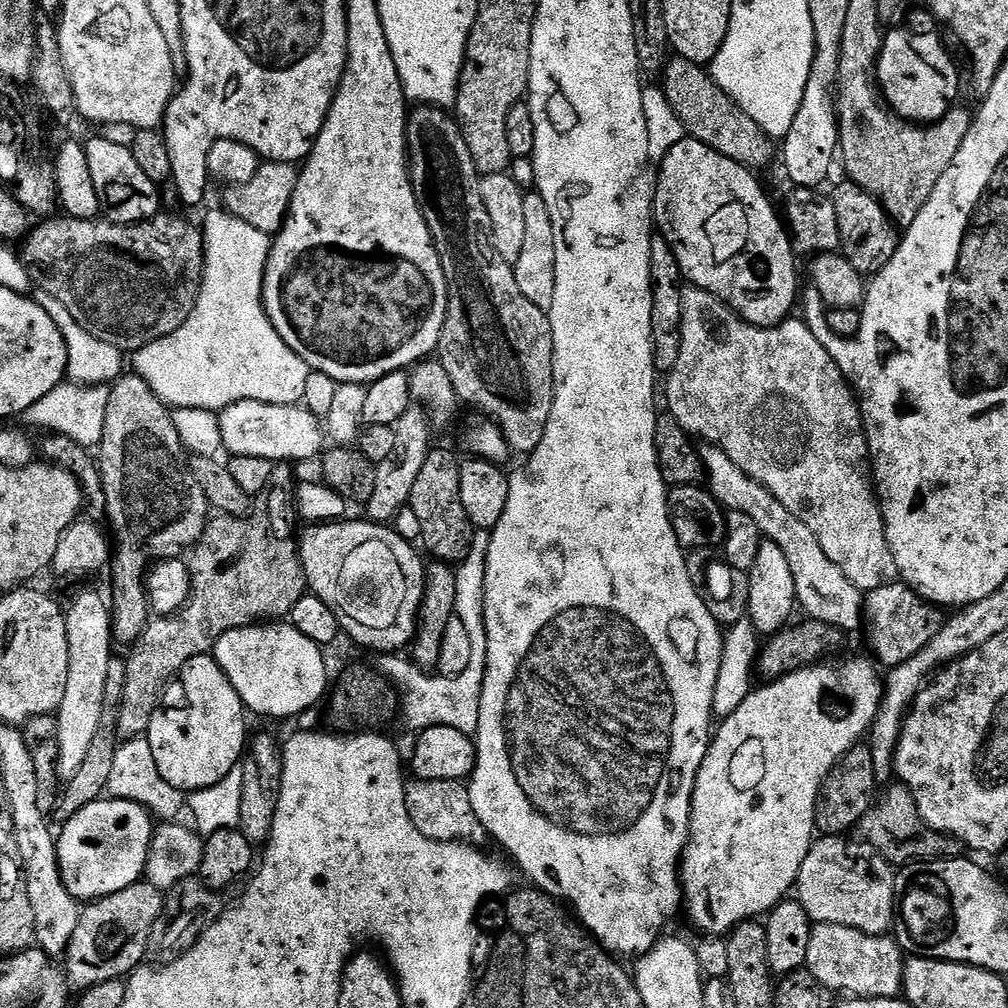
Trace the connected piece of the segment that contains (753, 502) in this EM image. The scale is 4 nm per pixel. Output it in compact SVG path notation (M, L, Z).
M719 446L703 449L702 459L706 473L706 488L711 492L721 509L728 512L741 512L758 526L765 541L777 544L790 562L791 574L794 575L795 592L799 607L807 613L809 619L834 625L845 632L860 630L863 627L863 592L854 586L836 563L830 562L810 526L802 522L770 490L766 490L754 478L750 478L728 457Z

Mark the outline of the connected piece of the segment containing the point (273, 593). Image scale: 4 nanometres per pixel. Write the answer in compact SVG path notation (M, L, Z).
M217 515L209 519L202 538L191 549L190 575L192 592L178 611L170 616L153 619L140 639L135 641L132 657L127 657L126 671L122 681L124 693L120 696L116 713L116 735L121 741L140 738L147 733L152 716L161 707L160 695L168 683L175 681L190 658L213 651L216 639L235 628L250 628L261 622L272 622L291 613L295 604L305 599L308 580L300 565L298 544L284 544L269 532L269 523L263 515L242 516Z

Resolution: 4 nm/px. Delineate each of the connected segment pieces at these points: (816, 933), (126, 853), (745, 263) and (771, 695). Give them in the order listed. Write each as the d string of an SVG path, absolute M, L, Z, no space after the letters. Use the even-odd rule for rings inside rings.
M813 923L810 944L806 946L804 959L806 970L819 984L826 986L833 994L847 994L852 998L869 996L870 998L893 998L901 995L904 987L905 953L891 935L871 936L862 930L854 930L850 926L834 926L833 924Z
M101 798L78 810L74 818L63 821L61 828L64 829L58 832L56 841L60 877L66 890L75 900L95 902L103 896L118 894L118 890L126 890L132 884L141 883L154 831L154 820L147 808L129 800Z
M685 138L673 144L667 152L663 153L660 164L660 176L658 172L658 179L654 184L654 224L660 232L665 236L663 239L670 245L673 256L676 257L676 262L679 271L682 273L683 279L687 281L693 288L701 288L710 294L714 294L724 304L727 304L733 312L737 312L747 324L757 324L760 328L775 328L777 324L784 323L793 315L792 307L797 307L798 292L796 296L796 260L798 261L797 253L792 246L792 237L789 229L786 227L785 221L776 213L776 208L772 205L770 197L764 193L764 188L760 185L760 180L755 171L750 168L745 168L743 164L734 162L730 158L726 158L722 154L718 154L718 150L714 150L710 146L706 146L702 142L691 138ZM668 196L676 196L676 200L680 204L685 204L688 208L683 208L682 205L676 204L673 208L667 208L664 203L667 202Z
M867 655L865 656L866 657L856 656L853 658L853 660L836 660L840 658L832 658L829 659L827 662L817 663L815 666L799 668L797 672L792 672L788 676L783 676L781 680L774 680L765 683L763 685L765 688L757 687L755 690L751 691L746 700L742 702L742 706L738 707L738 710L734 711L734 714L730 714L728 717L724 718L719 727L715 729L714 735L708 746L708 753L706 754L706 758L702 762L702 766L700 767L700 769L698 770L698 774L696 775L696 785L694 786L694 794L692 795L692 827L690 829L690 835L688 838L688 847L684 849L684 855L682 857L682 900L683 903L686 905L686 912L688 908L688 916L690 919L692 919L693 926L696 927L698 931L704 932L700 934L703 934L705 937L727 937L728 933L731 932L732 929L738 927L742 922L746 922L747 920L756 920L757 918L763 917L765 914L771 912L772 909L780 903L781 900L785 899L785 897L787 897L789 893L791 893L793 889L795 889L796 879L798 878L798 870L802 866L802 862L806 858L806 854L812 848L814 843L814 837L817 835L818 832L816 826L816 813L818 811L818 801L820 799L820 794L824 787L824 779L828 777L829 774L831 774L832 768L835 766L835 764L838 763L838 761L841 760L851 748L857 747L857 745L859 745L861 741L863 741L860 740L863 738L863 736L865 739L865 737L869 735L872 725L876 723L876 715L878 715L880 712L880 702L884 698L884 690L886 684L885 681L882 679L882 676L879 676L879 674L876 673L877 665L873 663L873 661L869 659Z

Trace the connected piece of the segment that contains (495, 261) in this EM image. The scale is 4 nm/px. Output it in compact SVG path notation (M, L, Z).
M416 106L408 113L408 163L410 165L410 183L416 192L418 206L424 211L424 222L427 224L432 242L437 254L440 255L440 271L443 272L448 283L448 309L446 310L446 322L440 327L440 343L438 345L438 361L448 373L453 390L461 401L464 400L472 408L477 408L481 412L481 417L487 418L496 427L502 430L506 438L509 449L513 453L524 452L531 454L542 438L546 434L546 422L550 422L550 410L554 406L554 394L556 393L556 383L554 382L554 334L548 321L548 313L543 312L538 306L530 302L522 290L518 290L516 281L516 270L511 263L508 264L500 257L501 249L492 245L492 236L488 231L493 231L494 224L490 214L486 210L486 202L482 202L480 193L480 181L482 179L474 166L474 158L470 154L470 146L466 146L464 133L460 131L460 125L443 108L433 108L431 106Z

